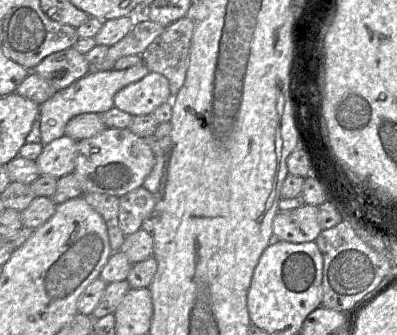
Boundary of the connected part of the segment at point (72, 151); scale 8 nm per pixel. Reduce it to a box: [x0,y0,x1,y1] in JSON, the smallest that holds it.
[35,135,77,178]

